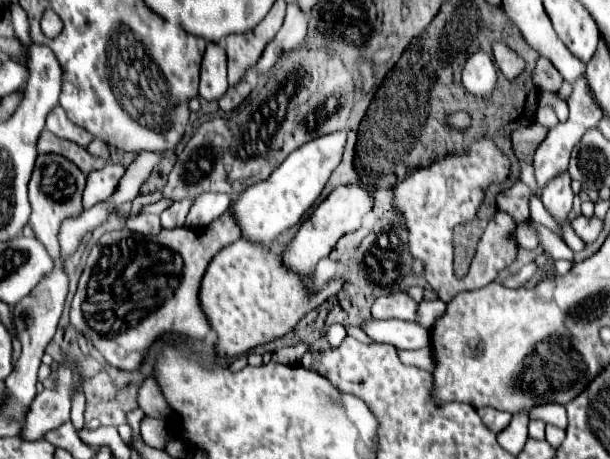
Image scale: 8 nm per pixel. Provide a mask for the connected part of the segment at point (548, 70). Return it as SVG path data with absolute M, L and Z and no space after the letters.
M541 57L537 61L537 67L535 67L535 73L533 73L533 81L537 87L541 89L561 89L561 83L563 83L563 77L561 73L553 67L553 63L545 57Z

